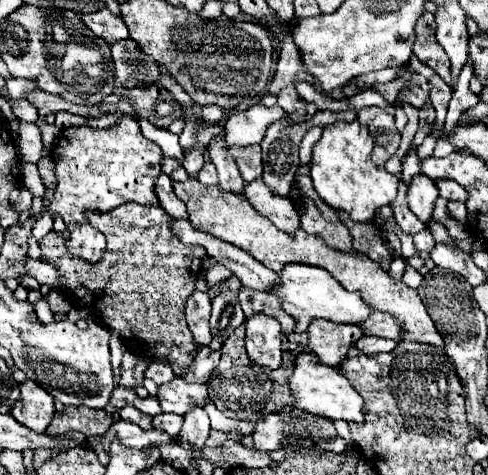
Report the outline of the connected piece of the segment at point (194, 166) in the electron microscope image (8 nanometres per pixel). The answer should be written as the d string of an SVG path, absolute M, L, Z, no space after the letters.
M193 148L191 152L185 154L185 160L183 160L183 168L189 172L189 176L197 176L197 172L203 168L205 164L205 154L197 148Z

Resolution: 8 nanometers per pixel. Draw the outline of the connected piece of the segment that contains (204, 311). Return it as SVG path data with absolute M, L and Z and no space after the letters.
M193 292L185 300L185 320L187 326L199 346L209 346L213 340L209 332L209 316L211 316L211 300L205 292Z

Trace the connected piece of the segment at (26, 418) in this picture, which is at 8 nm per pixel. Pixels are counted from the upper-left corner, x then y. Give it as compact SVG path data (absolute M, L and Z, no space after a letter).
M25 380L21 384L21 396L11 408L11 416L33 432L45 432L53 414L53 396L49 396L49 392L45 392L33 380Z

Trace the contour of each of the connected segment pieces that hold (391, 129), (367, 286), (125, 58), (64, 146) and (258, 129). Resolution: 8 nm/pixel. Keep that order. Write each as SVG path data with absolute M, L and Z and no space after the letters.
M365 108L359 112L359 120L369 128L375 140L373 162L383 166L399 148L399 130L395 128L393 116L381 108Z
M189 178L183 184L173 182L173 188L175 188L175 194L181 196L181 200L185 202L189 220L197 230L209 232L225 242L237 244L241 250L249 252L253 258L257 258L261 264L265 264L273 272L279 272L285 264L291 264L291 262L325 268L345 290L359 292L361 298L373 310L381 310L385 314L397 316L397 320L401 320L401 328L405 328L405 336L401 336L401 340L423 342L423 344L431 344L435 348L445 348L443 336L437 332L419 294L413 288L407 288L403 282L391 280L391 276L377 262L369 260L365 254L337 252L335 248L329 248L321 240L321 236L309 236L309 234L305 234L303 228L299 228L293 234L281 232L273 222L269 222L265 216L261 216L243 194L231 194L231 192L219 190L217 186L205 186L197 178Z
M131 38L115 42L111 52L115 62L115 92L131 86L153 86L161 74L161 68Z
M123 114L113 128L65 128L51 150L51 156L55 160L57 188L49 212L53 216L61 214L65 220L71 234L67 252L73 258L95 264L101 260L106 246L105 236L87 222L85 210L105 212L123 202L159 202L153 184L161 174L163 152L155 142L141 134L139 122L129 114Z
M261 102L253 104L245 112L239 112L231 116L225 124L225 140L229 146L251 146L259 144L265 136L265 130L275 122L283 118L283 110L279 106L267 108Z

